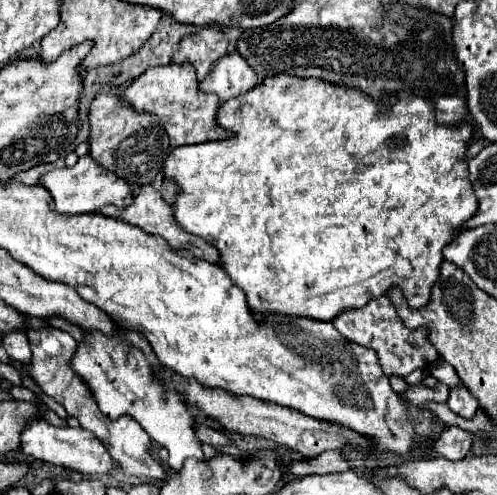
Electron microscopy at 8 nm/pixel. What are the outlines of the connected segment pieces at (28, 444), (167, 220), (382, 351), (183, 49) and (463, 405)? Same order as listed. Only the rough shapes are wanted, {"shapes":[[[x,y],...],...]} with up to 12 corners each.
{"shapes":[[[33,421],[21,451],[85,477],[113,469],[87,429]],[[153,185],[135,187],[133,205],[101,207],[173,249],[221,265],[211,243],[183,231]],[[387,295],[333,325],[373,349],[385,375],[439,359],[423,327],[407,329]],[[221,27],[181,39],[173,63],[191,63],[203,81],[227,53]],[[463,385],[451,389],[451,411],[471,419],[479,409]]]}

